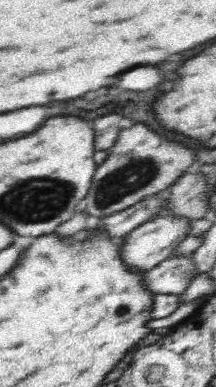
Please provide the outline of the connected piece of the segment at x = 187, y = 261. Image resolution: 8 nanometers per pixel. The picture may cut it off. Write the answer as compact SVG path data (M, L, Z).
M192 254L180 257L172 255L147 271L144 284L158 294L183 295L187 286L199 276L191 274L193 269Z

